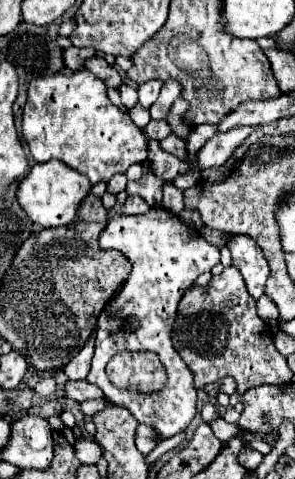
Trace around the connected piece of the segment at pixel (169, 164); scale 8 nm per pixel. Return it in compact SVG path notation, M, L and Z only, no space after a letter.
M148 141L148 161L152 163L152 173L162 181L174 181L178 175L188 173L192 169L190 155L186 155L184 159L178 159L162 151L158 141Z

